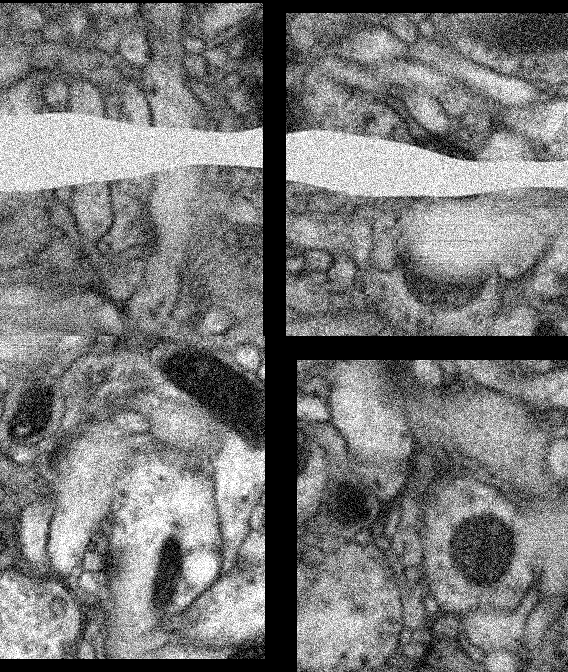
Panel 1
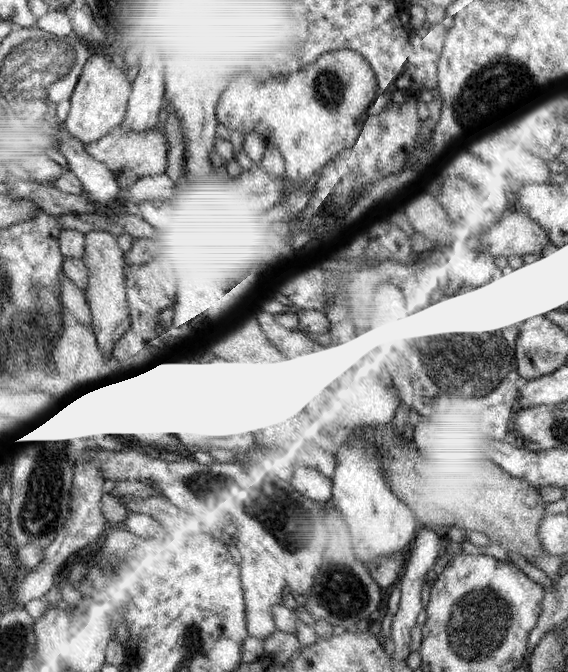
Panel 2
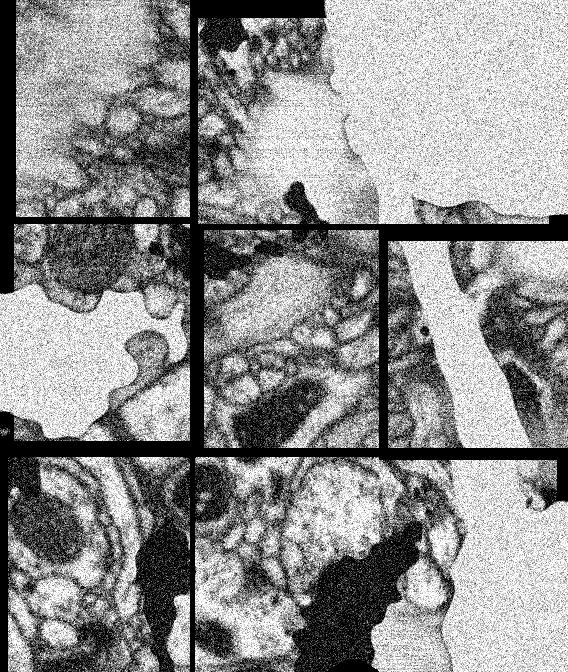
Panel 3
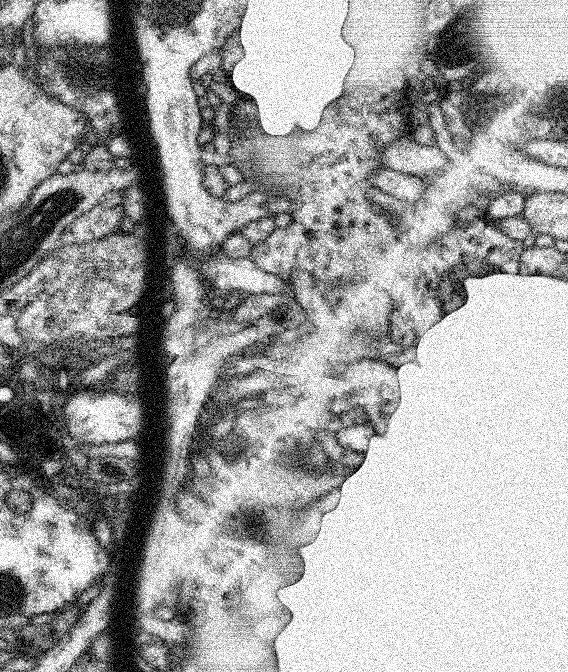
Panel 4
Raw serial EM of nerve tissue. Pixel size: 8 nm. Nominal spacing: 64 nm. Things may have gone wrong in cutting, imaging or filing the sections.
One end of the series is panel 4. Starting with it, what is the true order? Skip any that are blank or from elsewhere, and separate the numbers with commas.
4, 1, 2, 3

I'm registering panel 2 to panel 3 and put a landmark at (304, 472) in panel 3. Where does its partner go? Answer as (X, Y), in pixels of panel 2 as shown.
(228, 545)

